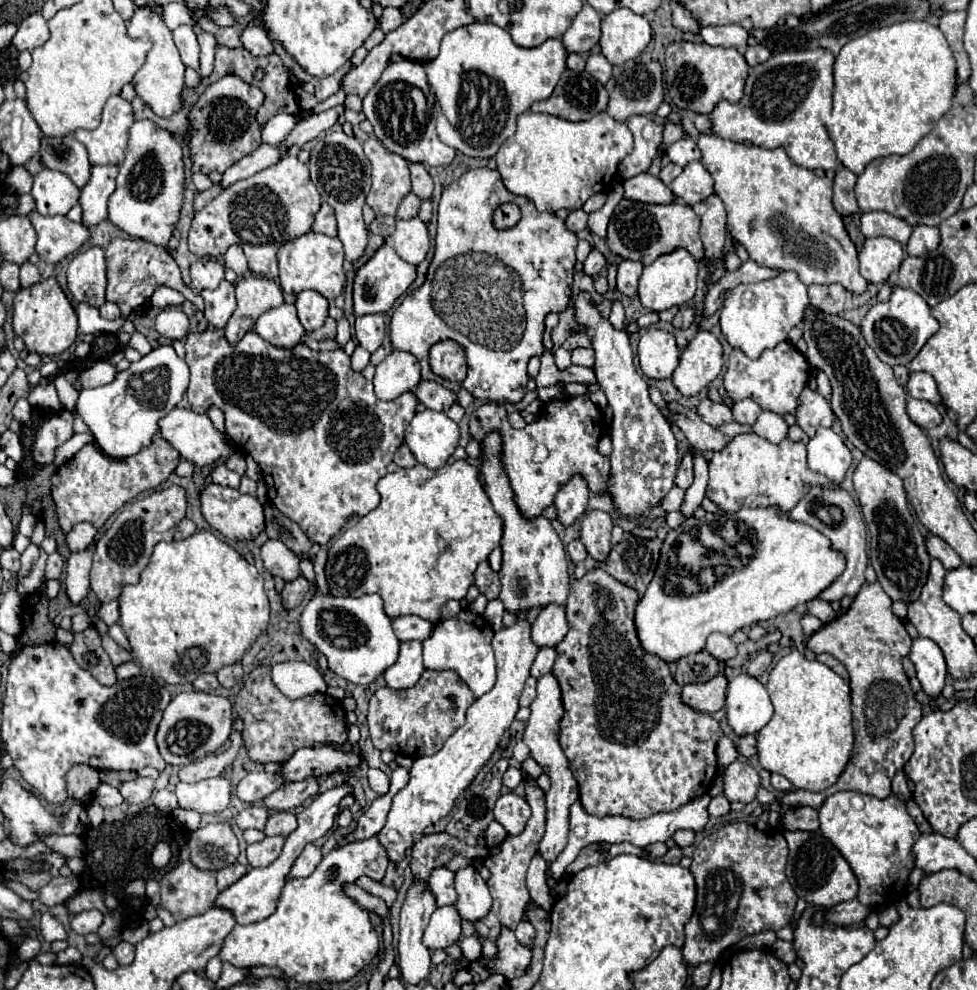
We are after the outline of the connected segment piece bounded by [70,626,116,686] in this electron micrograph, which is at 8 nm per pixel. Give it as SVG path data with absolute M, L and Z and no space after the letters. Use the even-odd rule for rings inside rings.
M94 626L86 628L84 632L74 634L74 642L70 644L70 652L72 652L74 660L84 670L88 670L100 684L104 684L104 686L116 684L114 666L112 666L108 654L104 652L100 634L96 632Z

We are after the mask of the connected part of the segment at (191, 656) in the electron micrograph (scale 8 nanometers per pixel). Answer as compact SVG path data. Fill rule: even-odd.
M208 530L196 532L186 540L174 540L174 542L160 542L154 548L154 554L148 562L148 566L142 572L142 578L138 584L126 584L126 588L122 590L120 598L120 626L132 646L132 654L138 660L140 666L144 666L146 670L152 670L156 676L164 678L170 684L186 684L186 682L194 682L200 674L206 672L218 672L222 666L226 664L236 664L242 660L242 656L246 654L246 650L250 650L250 646L256 642L256 638L266 630L268 626L268 614L270 614L270 604L268 604L268 596L264 592L264 580L258 574L258 570L248 564L234 548L230 548L226 542L222 542L218 536L214 536Z

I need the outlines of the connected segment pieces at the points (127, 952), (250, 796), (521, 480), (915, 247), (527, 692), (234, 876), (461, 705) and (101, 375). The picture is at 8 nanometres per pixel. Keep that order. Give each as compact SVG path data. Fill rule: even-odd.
M120 942L120 944L112 950L112 954L114 954L116 960L120 962L120 966L126 966L126 964L130 964L130 962L134 960L134 946L132 946L130 942Z
M252 772L246 774L236 790L236 796L244 802L258 802L264 800L268 794L272 794L274 790L278 790L282 784L288 784L286 778L276 772L276 774L268 774L268 772Z
M586 394L572 398L572 400L550 400L550 402L546 402L542 406L540 414L538 414L538 420L532 422L532 424L526 424L520 430L514 430L508 424L504 406L494 404L494 402L486 402L480 408L476 408L470 416L470 436L472 436L472 440L476 440L482 446L486 432L498 432L502 436L502 464L506 464L506 478L510 480L510 488L514 490L514 502L516 502L518 510L522 512L522 516L526 520L538 518L554 502L556 492L574 474L586 474L586 480L588 480L588 486L590 486L592 492L606 492L606 478L608 478L608 472L610 472L610 460L606 456L602 456L596 448L598 440L604 432L604 418L602 418L602 410L596 404L592 404L592 400ZM538 446L544 446L546 452L548 452L548 456L540 462L534 460Z
M914 226L914 232L908 240L906 252L910 256L922 256L922 254L938 248L938 244L940 244L940 236L938 236L936 226Z
M530 676L530 678L526 680L524 692L522 692L522 696L520 696L520 706L530 706L532 700L534 700L534 696L536 696L536 678Z
M234 862L234 864L230 864L230 866L222 868L222 870L218 870L218 888L220 890L226 890L234 882L238 882L246 872L248 872L246 866L242 866L238 862Z
M424 670L414 688L392 690L380 688L370 698L368 726L372 744L378 750L394 750L408 758L432 756L444 742L464 724L466 710L476 702L476 696L460 676L450 670Z
M96 362L92 368L82 372L80 382L82 382L82 388L96 388L96 386L110 384L116 374L118 374L116 366L112 366L108 362Z

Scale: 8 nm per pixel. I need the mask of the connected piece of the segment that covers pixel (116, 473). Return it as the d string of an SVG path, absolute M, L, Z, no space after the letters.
M160 434L154 436L152 446L126 460L114 460L100 452L98 446L86 444L72 460L58 468L51 479L51 496L60 514L60 528L68 532L68 528L76 522L90 522L96 528L102 528L104 522L126 502L166 482L166 478L174 472L178 458L180 454Z

